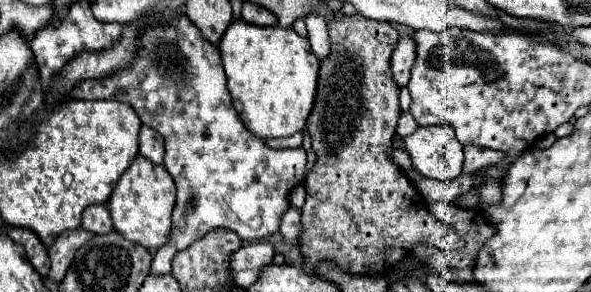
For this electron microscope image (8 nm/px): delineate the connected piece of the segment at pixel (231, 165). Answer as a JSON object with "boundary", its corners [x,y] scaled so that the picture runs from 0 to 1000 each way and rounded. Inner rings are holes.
{"boundary":[[[306,55],[289,89],[252,96],[235,137],[235,178],[218,240],[174,274],[144,274],[127,295],[120,329],[130,342],[212,349],[232,384],[245,432],[266,445],[279,479],[276,568],[296,616],[299,699],[293,719],[293,815],[272,856],[266,856],[255,938],[286,938],[293,877],[320,849],[330,822],[343,815],[354,788],[377,774],[401,795],[411,822],[421,829],[445,822],[472,788],[475,733],[492,705],[489,664],[496,637],[509,623],[516,589],[516,514],[452,507],[442,473],[428,473],[428,459],[421,459],[421,445],[415,445],[415,432],[401,418],[401,384],[391,356],[371,171],[340,130],[340,110],[320,75],[320,62]]]}

